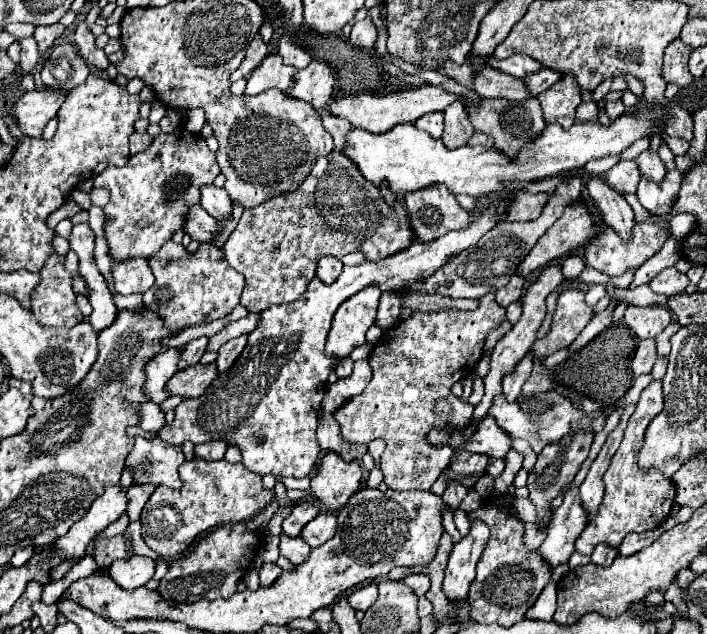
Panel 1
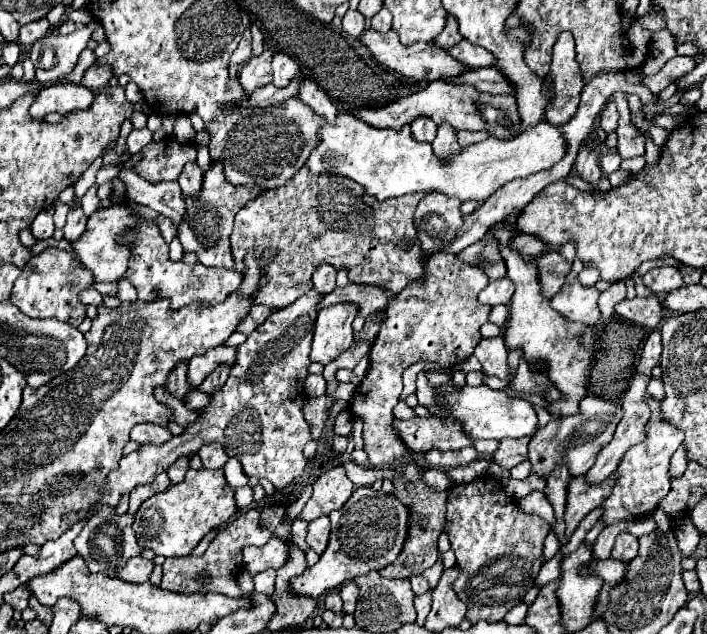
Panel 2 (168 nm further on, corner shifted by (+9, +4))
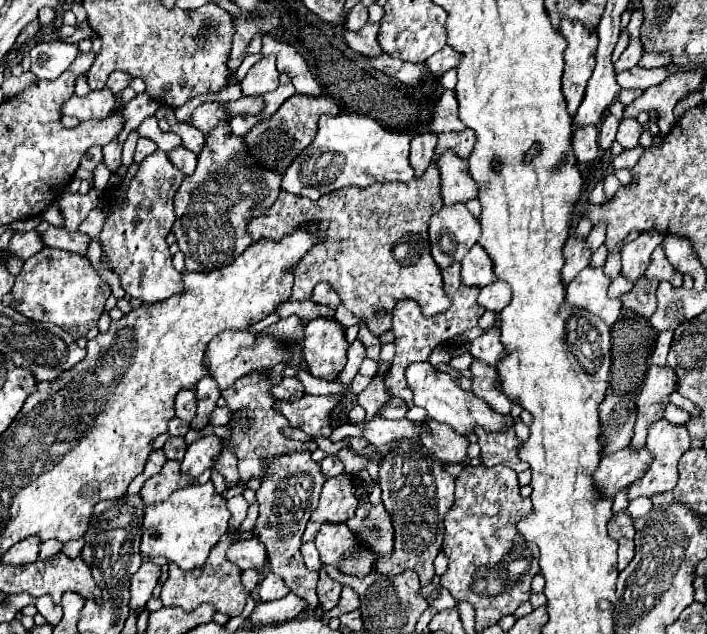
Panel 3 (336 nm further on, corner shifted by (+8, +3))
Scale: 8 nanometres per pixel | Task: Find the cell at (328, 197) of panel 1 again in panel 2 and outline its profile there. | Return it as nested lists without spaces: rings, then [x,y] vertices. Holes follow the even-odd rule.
[[[306,166],[284,186],[262,192],[258,198],[250,200],[234,220],[234,230],[230,234],[230,248],[234,258],[234,270],[244,272],[244,256],[252,252],[256,260],[264,260],[266,250],[274,250],[276,254],[262,266],[262,278],[258,290],[252,296],[254,304],[264,304],[268,308],[284,308],[304,296],[310,288],[310,274],[322,262],[332,264],[334,268],[348,268],[350,282],[356,284],[378,284],[386,286],[392,292],[402,292],[410,280],[416,280],[424,274],[424,260],[420,260],[420,244],[416,240],[416,232],[412,228],[412,212],[416,204],[424,196],[418,194],[404,194],[392,200],[374,200],[346,176],[338,174],[312,174]]]

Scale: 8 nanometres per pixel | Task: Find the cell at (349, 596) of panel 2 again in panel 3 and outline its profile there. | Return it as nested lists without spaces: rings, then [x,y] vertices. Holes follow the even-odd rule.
[[[343,587],[343,593],[341,593],[341,601],[339,601],[339,605],[335,607],[335,617],[339,617],[339,615],[343,615],[343,613],[349,613],[349,611],[355,611],[355,609],[359,609],[359,597],[357,597],[357,593],[351,589],[351,587]]]

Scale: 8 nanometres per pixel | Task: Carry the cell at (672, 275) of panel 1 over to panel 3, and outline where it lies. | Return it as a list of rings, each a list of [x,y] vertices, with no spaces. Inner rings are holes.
[[[661,245],[651,253],[651,263],[645,271],[645,277],[657,279],[657,281],[669,281],[673,287],[683,285],[683,273],[669,263],[669,259],[665,255],[665,249]]]

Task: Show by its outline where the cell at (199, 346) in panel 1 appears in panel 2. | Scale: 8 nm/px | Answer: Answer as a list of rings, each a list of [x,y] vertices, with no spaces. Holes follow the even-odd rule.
[[[180,362],[180,364],[176,364],[170,372],[168,372],[168,378],[166,378],[168,382],[166,382],[166,386],[168,386],[168,390],[172,392],[172,396],[176,396],[176,398],[184,398],[184,394],[190,390],[188,388],[188,384],[186,384],[186,364],[184,362]]]

